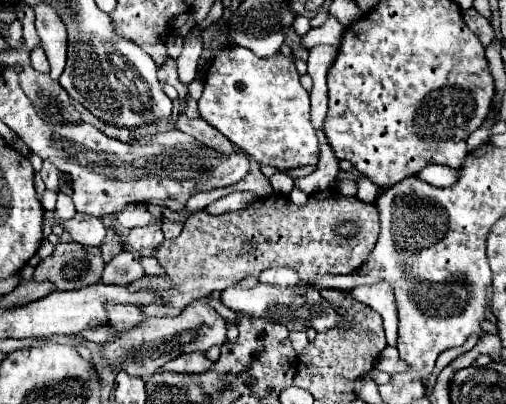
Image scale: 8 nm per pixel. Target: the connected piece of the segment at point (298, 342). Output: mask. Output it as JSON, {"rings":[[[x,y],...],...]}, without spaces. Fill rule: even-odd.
{"rings":[[[289,331],[289,339],[291,339],[291,343],[293,343],[293,349],[295,349],[299,355],[301,355],[301,351],[305,349],[305,345],[309,343],[305,331]]]}

